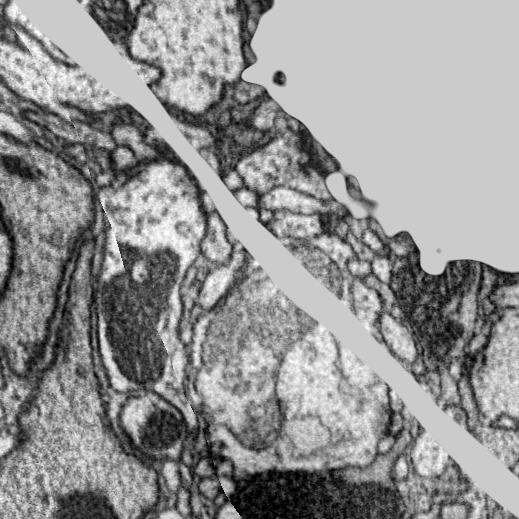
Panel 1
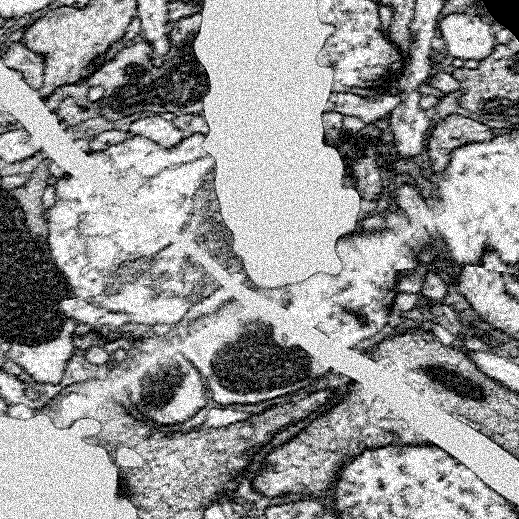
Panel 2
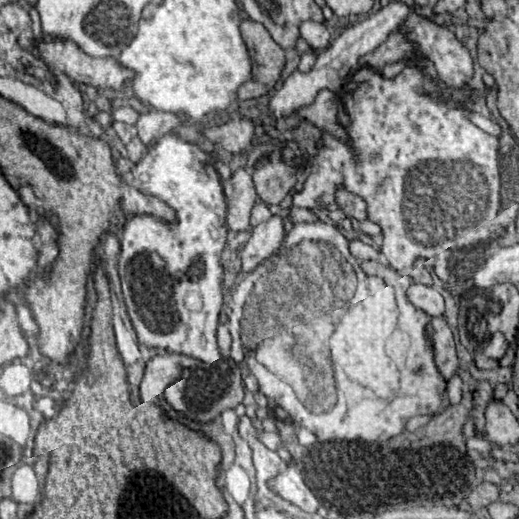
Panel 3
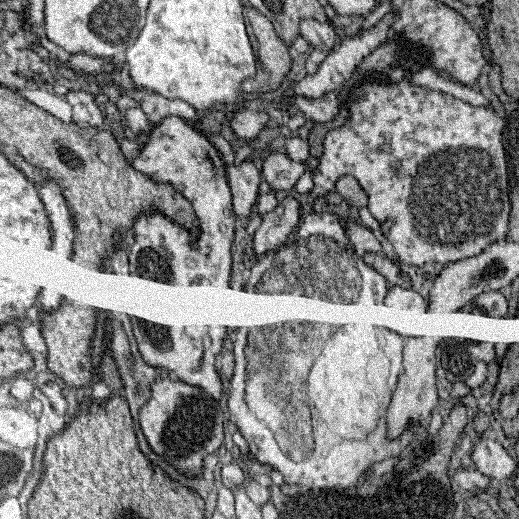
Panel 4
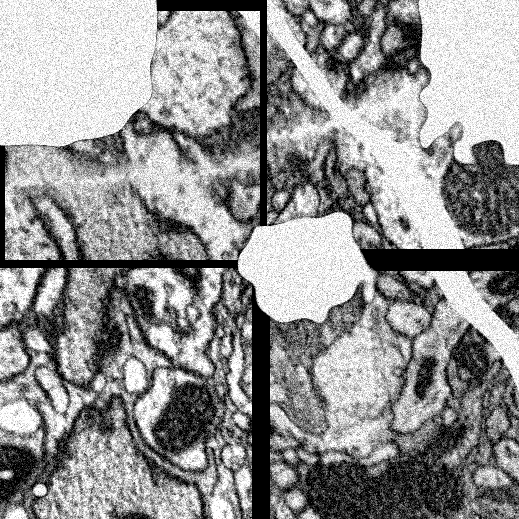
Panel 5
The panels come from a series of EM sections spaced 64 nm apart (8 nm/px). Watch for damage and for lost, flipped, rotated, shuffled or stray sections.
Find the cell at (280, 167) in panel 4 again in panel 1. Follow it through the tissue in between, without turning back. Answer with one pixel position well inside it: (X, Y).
(247, 198)

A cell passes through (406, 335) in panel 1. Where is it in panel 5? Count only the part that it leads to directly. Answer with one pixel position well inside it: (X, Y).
(408, 319)

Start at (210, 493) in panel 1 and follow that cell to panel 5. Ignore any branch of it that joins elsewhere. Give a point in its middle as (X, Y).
(286, 475)

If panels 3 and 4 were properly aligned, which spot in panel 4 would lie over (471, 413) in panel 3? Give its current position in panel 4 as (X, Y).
(452, 444)

